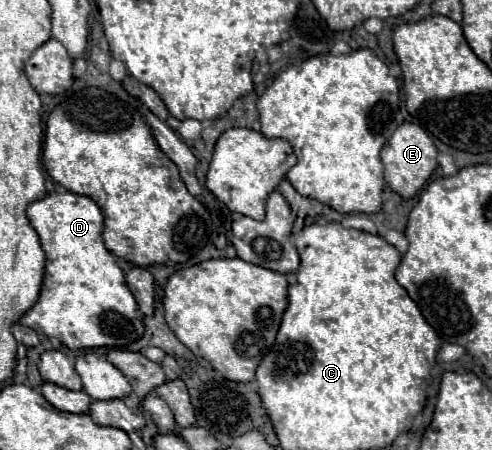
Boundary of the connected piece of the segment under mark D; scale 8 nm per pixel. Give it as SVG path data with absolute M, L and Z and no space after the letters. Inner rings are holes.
M50 192L46 198L36 200L28 206L28 220L40 236L48 262L46 262L46 274L44 274L40 298L20 322L48 338L50 336L58 338L64 346L72 350L102 348L102 346L124 348L140 340L144 334L142 314L138 310L138 304L134 304L134 296L130 288L126 286L124 272L116 264L114 254L108 252L104 246L104 240L102 240L104 216L102 216L102 210L96 206L96 202L90 200L88 196L80 196L72 192L64 192L64 194Z

